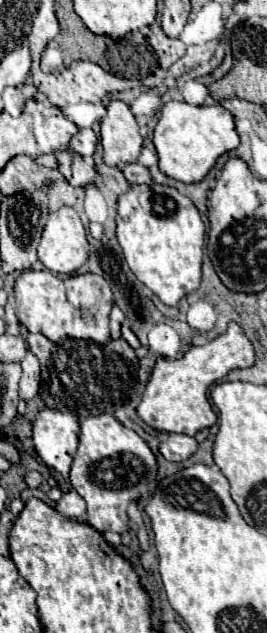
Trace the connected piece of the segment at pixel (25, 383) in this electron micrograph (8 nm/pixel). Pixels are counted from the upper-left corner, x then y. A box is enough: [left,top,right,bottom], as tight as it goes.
[19,350,41,402]

